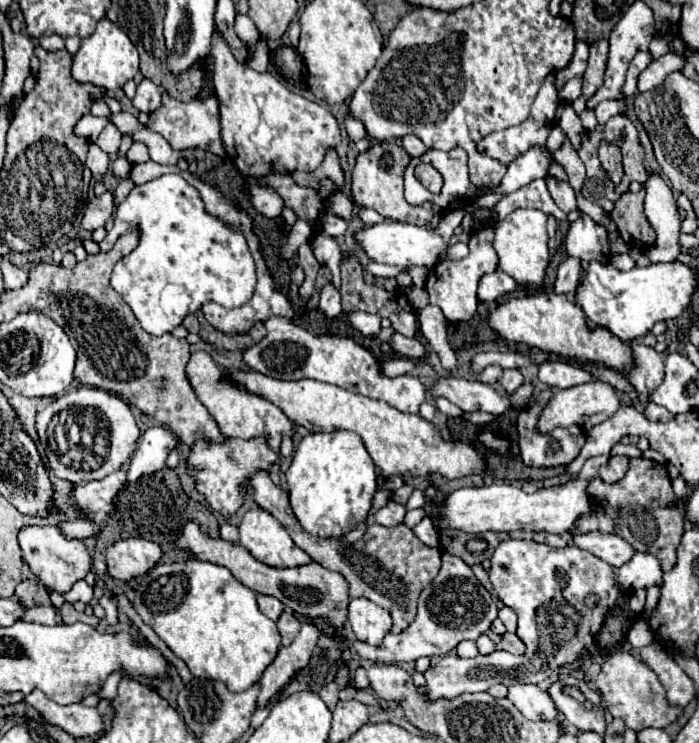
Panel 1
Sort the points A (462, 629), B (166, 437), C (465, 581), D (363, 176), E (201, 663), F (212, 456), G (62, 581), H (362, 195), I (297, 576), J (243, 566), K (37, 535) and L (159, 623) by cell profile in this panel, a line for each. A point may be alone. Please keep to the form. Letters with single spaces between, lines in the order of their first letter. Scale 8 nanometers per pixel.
A C
B
D H
E L
F
G K
I J

